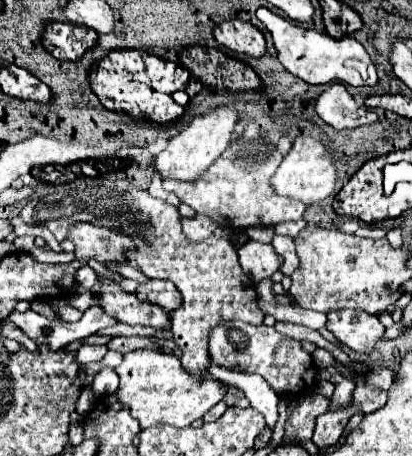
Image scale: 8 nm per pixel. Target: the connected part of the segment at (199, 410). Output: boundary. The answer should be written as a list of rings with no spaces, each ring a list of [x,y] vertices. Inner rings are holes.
[[[135,350],[125,354],[123,364],[117,368],[121,378],[119,384],[119,400],[125,408],[131,410],[131,416],[139,420],[141,428],[171,424],[177,428],[189,426],[193,420],[203,418],[207,410],[223,400],[227,394],[227,384],[217,380],[211,374],[203,374],[201,378],[191,376],[181,366],[181,360],[175,354],[153,352],[153,350]]]

